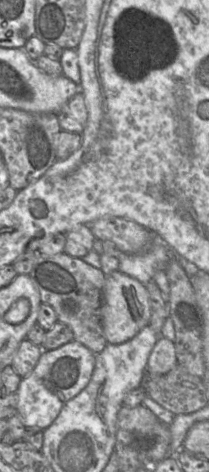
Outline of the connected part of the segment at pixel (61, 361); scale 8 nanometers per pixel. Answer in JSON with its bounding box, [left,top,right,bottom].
[16,340,96,428]

